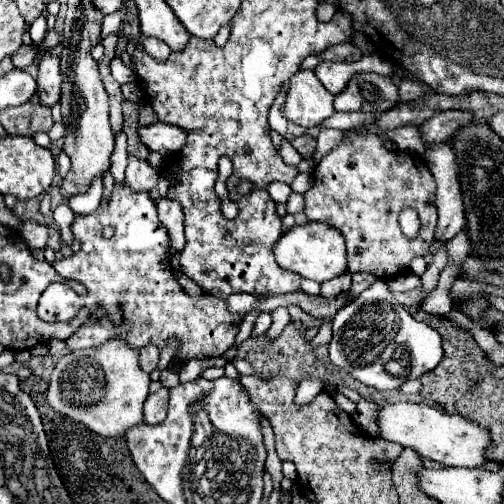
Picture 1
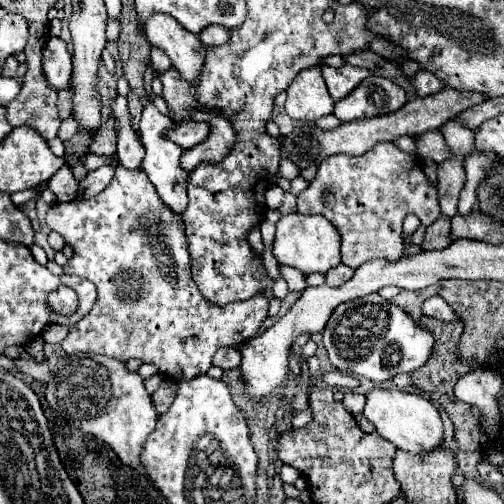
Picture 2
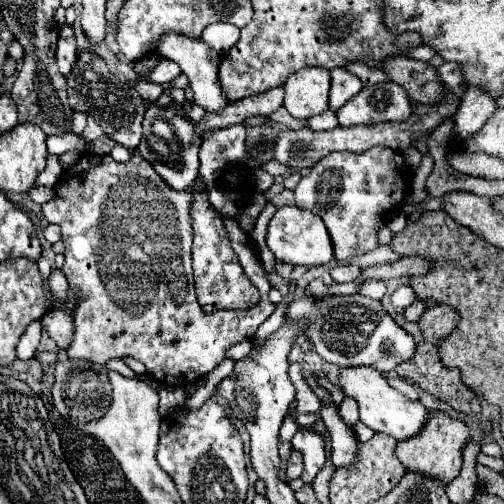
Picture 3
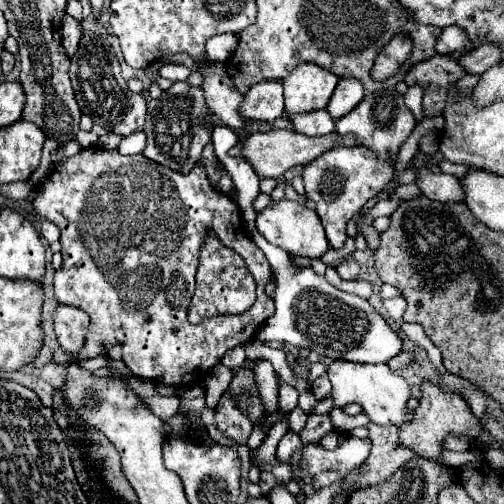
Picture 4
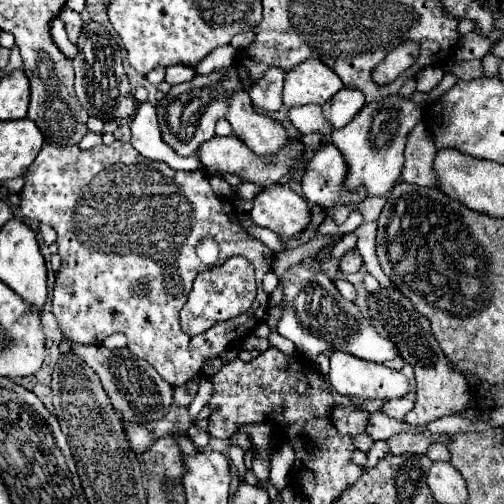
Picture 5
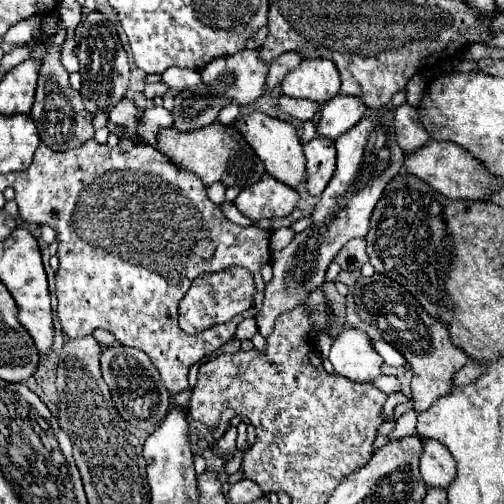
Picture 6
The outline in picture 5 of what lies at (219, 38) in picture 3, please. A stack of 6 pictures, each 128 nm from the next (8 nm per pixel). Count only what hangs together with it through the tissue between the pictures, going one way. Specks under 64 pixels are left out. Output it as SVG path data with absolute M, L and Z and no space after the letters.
M230 44L218 46L196 66L196 70L198 70L198 74L210 74L216 68L228 68L228 66L232 66L234 56L236 56L236 48L234 46L230 46Z

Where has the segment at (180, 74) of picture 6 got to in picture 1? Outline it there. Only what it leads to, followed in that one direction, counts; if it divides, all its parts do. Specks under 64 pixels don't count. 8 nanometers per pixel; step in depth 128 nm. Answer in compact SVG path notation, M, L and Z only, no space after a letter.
M140 36L140 42L142 42L144 50L146 50L152 58L156 58L156 60L166 60L168 54L170 54L168 44L164 44L164 42L158 40L158 38L146 38L146 36Z

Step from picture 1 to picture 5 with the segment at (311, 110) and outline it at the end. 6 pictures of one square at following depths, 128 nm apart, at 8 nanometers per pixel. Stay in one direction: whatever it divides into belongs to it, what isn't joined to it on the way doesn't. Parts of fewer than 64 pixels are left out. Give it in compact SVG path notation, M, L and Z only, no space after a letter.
M306 60L290 70L284 78L284 106L322 106L342 88L342 80L326 64L320 60Z

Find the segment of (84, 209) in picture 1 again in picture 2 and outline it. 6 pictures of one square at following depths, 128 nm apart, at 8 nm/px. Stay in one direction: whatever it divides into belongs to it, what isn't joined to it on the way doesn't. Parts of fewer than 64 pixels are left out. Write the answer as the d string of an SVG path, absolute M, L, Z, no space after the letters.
M100 166L98 170L88 172L88 176L84 180L80 180L80 188L78 188L78 198L94 198L96 194L100 194L112 180L116 166Z

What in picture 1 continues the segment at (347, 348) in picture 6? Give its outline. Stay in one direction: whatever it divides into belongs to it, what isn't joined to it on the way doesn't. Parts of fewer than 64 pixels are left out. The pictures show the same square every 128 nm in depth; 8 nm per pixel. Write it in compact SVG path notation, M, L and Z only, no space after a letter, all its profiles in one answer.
M396 402L386 404L380 408L378 414L380 422L380 434L386 440L398 442L400 446L412 448L418 456L440 462L444 466L460 466L460 468L480 468L488 462L486 450L492 442L492 436L488 434L488 428L484 428L478 422L466 420L456 414L448 414L444 410L436 410L426 404L408 404L408 402Z

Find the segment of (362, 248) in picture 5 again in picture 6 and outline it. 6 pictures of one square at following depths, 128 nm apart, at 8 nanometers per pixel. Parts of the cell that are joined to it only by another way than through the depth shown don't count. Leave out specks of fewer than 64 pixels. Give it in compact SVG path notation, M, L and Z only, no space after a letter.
M392 106L372 110L354 128L334 140L338 152L336 172L326 186L316 210L312 212L312 228L298 234L284 250L272 254L274 278L270 284L266 284L262 310L256 316L258 331L264 338L272 332L272 322L282 312L300 306L312 288L320 288L324 284L326 268L348 240L366 238L370 230L370 214L376 202L380 200L386 184L404 166L404 152L396 144L392 112Z

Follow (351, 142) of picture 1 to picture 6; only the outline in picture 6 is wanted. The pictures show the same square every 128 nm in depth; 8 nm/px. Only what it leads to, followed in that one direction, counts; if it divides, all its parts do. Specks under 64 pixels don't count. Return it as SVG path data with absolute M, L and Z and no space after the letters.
M316 136L312 142L304 144L306 156L306 190L310 196L320 198L336 170L336 150L332 140Z

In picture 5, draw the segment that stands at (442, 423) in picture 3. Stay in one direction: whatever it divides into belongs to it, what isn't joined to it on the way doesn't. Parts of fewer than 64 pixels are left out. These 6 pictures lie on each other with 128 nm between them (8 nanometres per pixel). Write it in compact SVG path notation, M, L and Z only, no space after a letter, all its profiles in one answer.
M382 288L380 292L370 294L368 308L372 316L372 326L378 328L378 332L394 332L392 340L398 346L400 356L408 364L412 364L416 374L416 404L412 412L408 412L402 420L410 426L428 426L438 418L464 412L470 406L472 398L468 382L464 376L460 376L460 372L452 368L452 364L448 364L446 356L440 352L440 346L430 332L428 320L424 320L424 316L420 316L420 312L412 308L410 300L400 296L398 290Z

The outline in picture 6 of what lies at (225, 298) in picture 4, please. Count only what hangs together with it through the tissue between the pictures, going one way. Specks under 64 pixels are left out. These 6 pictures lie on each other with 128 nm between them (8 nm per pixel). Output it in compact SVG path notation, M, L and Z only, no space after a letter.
M230 266L220 272L204 274L202 278L196 278L192 282L188 294L180 302L180 308L178 308L180 328L184 328L184 332L188 332L188 334L198 334L198 332L204 332L204 330L216 326L216 324L228 322L252 306L254 294L256 294L254 276L246 268Z

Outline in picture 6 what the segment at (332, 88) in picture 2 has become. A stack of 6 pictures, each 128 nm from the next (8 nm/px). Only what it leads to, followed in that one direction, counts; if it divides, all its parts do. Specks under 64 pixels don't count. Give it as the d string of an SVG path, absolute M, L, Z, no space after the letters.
M336 94L322 108L318 134L324 138L330 138L330 140L336 140L340 134L344 134L346 130L356 126L364 112L366 112L366 106L360 102L358 96Z

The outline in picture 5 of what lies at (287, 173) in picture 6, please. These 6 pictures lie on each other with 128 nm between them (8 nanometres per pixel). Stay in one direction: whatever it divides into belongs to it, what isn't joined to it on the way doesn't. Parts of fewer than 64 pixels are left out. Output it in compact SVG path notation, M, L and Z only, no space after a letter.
M242 90L228 94L224 118L234 128L234 134L260 156L270 156L284 146L284 140L288 140L286 130L276 120L256 112L250 104L250 96Z

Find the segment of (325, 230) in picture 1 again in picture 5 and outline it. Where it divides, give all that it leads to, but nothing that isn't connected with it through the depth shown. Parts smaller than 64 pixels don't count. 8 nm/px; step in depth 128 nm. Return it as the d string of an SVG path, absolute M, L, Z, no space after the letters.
M272 184L264 188L254 198L250 218L256 226L274 230L280 238L296 238L312 222L308 202L294 190L290 190L288 184Z

